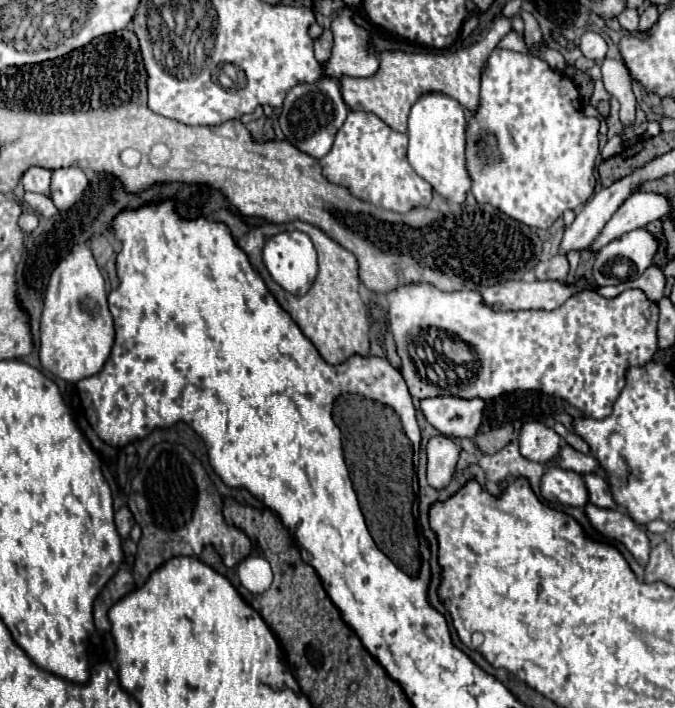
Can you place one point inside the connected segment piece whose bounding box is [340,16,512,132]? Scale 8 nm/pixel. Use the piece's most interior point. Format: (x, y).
(403, 78)

